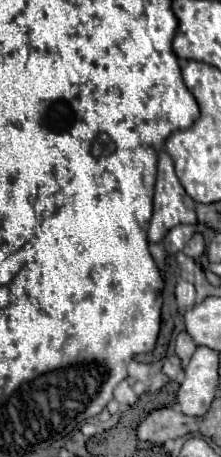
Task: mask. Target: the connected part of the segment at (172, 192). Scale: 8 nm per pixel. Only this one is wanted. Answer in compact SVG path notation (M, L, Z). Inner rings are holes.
M162 150L158 154L158 176L154 190L154 214L148 228L148 242L156 244L178 224L196 224L194 200L186 194L174 174L172 158Z

